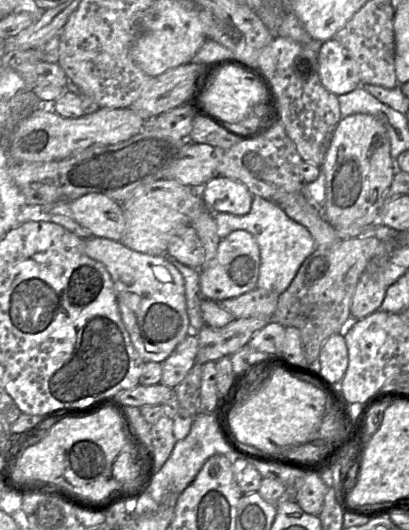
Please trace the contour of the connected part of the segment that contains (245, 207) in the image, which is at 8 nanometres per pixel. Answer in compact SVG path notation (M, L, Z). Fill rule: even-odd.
M216 176L203 187L202 201L212 213L243 216L249 213L253 195L237 180Z

